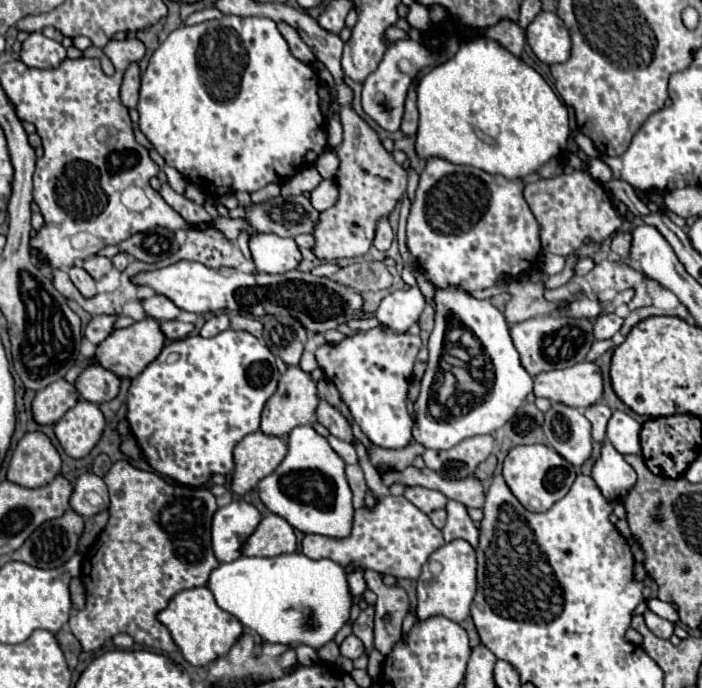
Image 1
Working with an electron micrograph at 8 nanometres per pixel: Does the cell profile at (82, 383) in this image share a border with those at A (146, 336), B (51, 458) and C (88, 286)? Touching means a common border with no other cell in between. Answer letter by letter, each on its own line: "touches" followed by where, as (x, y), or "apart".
A: touches (108, 370)
B: apart
C: apart

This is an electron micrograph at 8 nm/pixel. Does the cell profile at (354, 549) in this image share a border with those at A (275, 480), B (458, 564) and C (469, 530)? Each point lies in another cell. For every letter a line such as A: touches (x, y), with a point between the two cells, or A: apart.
A: touches (335, 536)
B: touches (428, 557)
C: touches (443, 536)

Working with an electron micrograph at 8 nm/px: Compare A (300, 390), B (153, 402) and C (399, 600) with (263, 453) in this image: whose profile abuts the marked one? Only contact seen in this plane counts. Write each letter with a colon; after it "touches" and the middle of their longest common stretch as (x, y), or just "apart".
A: touches (271, 434)
B: touches (234, 449)
C: apart

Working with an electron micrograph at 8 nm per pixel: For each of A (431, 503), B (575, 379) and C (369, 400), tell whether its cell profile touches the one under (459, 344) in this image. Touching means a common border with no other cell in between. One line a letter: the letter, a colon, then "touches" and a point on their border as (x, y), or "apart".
A: apart
B: touches (533, 386)
C: touches (411, 430)

